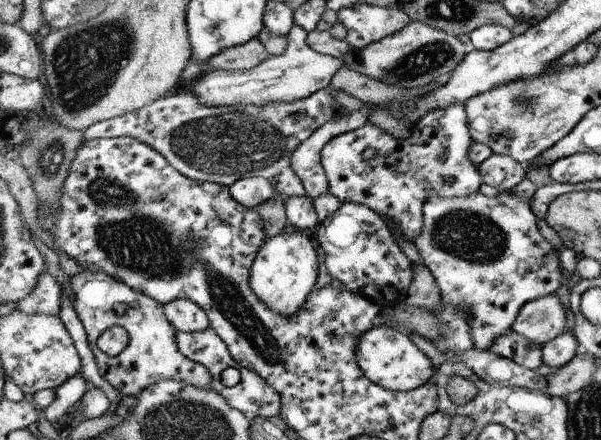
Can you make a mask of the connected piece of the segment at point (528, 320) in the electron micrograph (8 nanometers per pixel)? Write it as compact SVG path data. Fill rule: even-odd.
M556 294L526 302L516 317L512 330L530 340L546 344L564 333L568 324L568 310Z

